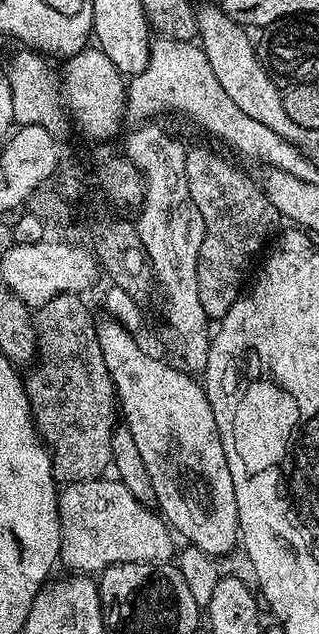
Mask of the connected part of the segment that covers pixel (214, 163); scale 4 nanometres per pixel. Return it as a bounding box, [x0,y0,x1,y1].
[185,146,281,320]

